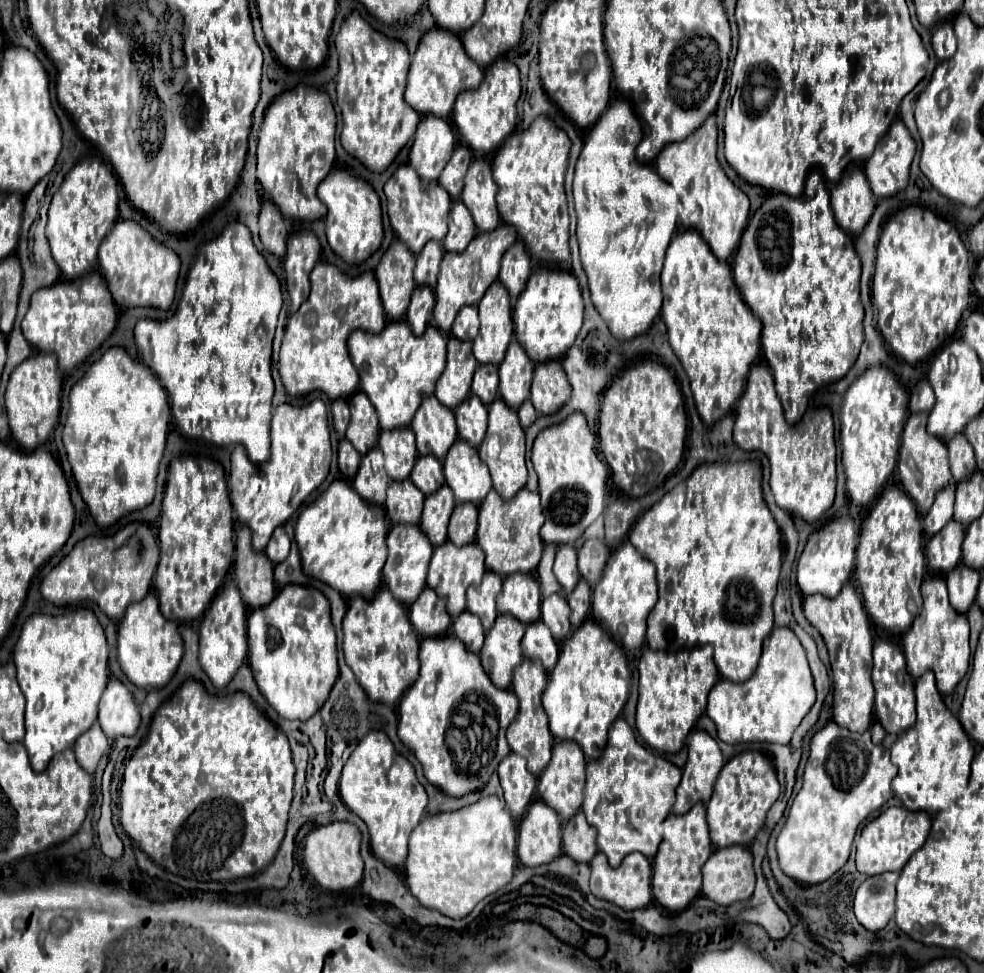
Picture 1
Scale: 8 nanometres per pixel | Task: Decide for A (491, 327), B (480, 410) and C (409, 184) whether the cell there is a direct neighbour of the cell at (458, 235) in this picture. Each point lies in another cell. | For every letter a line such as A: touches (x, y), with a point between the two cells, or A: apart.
A: apart
B: apart
C: touches (447, 221)

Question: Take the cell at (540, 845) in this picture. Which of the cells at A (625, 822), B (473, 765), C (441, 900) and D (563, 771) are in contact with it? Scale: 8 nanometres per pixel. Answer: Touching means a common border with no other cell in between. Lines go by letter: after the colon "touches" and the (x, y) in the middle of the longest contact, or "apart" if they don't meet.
A: apart
B: apart
C: touches (516, 843)
D: touches (551, 808)

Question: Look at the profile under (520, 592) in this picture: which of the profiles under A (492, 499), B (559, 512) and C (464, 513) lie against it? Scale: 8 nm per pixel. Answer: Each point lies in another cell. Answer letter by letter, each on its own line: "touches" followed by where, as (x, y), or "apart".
A: touches (519, 572)
B: apart
C: apart

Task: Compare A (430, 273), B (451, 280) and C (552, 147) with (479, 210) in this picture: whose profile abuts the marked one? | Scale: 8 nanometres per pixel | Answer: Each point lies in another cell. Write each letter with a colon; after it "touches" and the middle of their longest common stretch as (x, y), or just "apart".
A: apart
B: touches (490, 229)
C: touches (497, 190)

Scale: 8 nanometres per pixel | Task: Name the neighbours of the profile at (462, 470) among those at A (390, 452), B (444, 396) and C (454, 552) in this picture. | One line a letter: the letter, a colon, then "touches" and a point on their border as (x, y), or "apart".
A: apart
B: apart
C: apart

